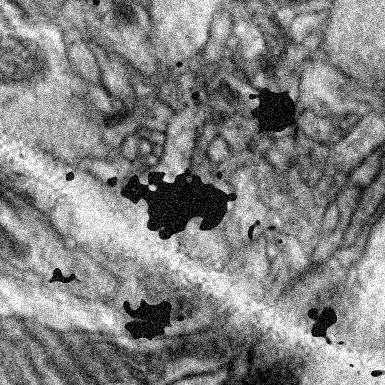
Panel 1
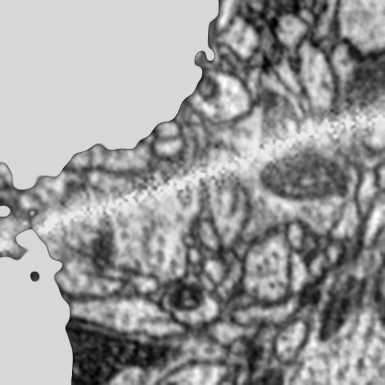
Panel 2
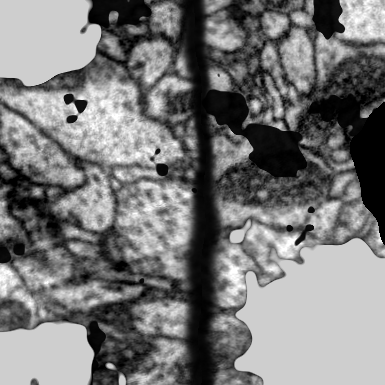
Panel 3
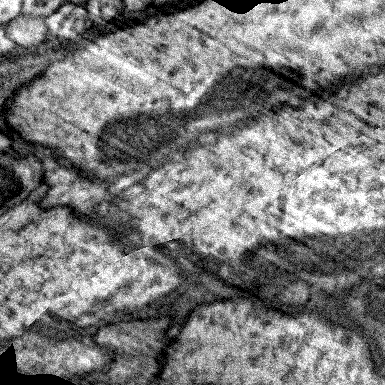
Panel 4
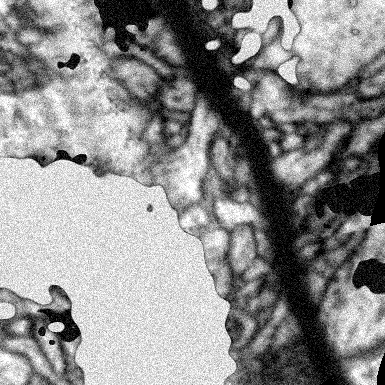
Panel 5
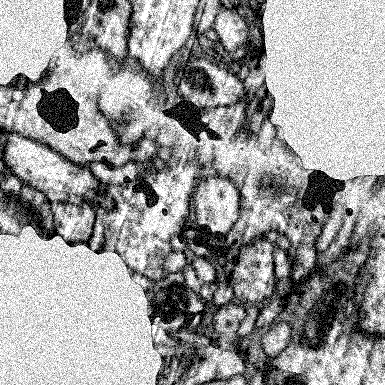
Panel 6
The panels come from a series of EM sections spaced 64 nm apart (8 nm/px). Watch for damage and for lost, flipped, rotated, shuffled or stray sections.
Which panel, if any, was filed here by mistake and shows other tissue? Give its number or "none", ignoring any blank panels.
4

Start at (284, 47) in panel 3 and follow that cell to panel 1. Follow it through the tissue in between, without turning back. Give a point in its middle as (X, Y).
(324, 91)

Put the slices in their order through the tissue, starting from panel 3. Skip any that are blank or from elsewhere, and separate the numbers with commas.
3, 2, 6, 1, 5

